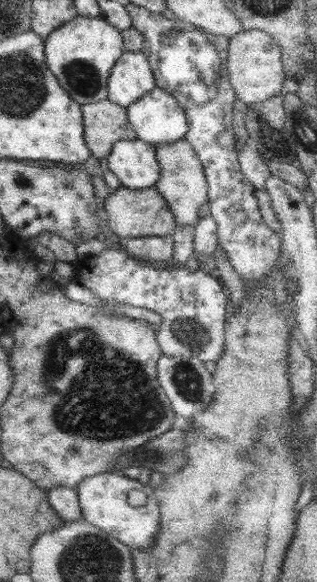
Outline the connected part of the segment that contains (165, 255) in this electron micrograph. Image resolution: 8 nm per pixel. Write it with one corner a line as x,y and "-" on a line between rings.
141,237
130,238
127,241
127,251
134,259
154,264
164,264
175,255
175,237

